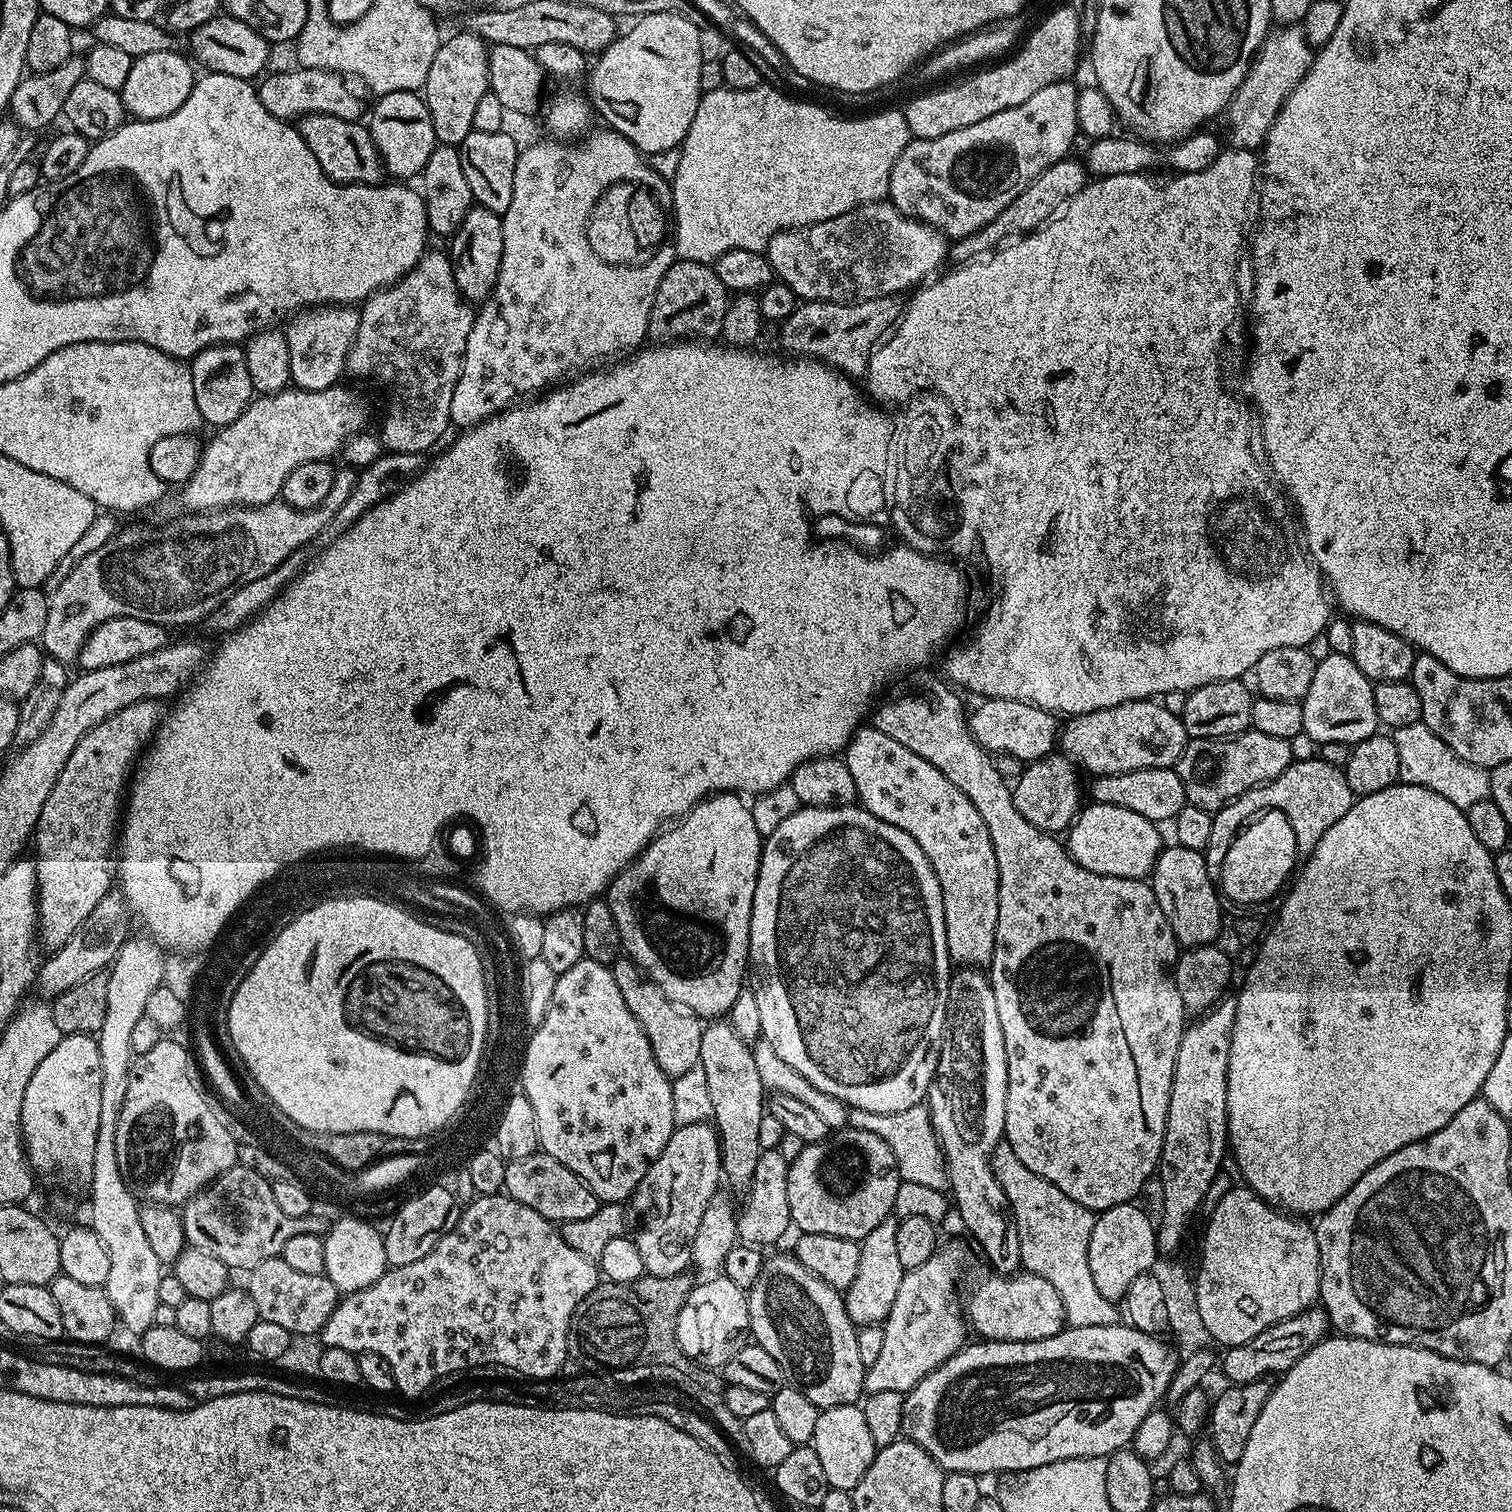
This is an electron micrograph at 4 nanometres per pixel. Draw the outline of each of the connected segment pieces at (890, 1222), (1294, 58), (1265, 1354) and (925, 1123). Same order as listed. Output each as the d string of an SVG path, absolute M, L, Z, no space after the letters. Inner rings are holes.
M889 1218L883 1220L870 1234L859 1241L860 1261L858 1274L852 1285L843 1293L844 1305L852 1323L857 1326L880 1324L887 1320L894 1306L894 1298L898 1298L898 1286L902 1286L902 1278L906 1269L898 1262L897 1221Z
M1296 26L1277 27L1269 31L1261 44L1252 61L1252 67L1248 69L1246 78L1232 95L1232 103L1226 109L1231 147L1259 149L1268 137L1270 126L1274 126L1274 118L1278 118L1286 98L1312 68L1314 48L1308 45L1307 38L1300 30Z
M1313 1306L1297 1316L1286 1318L1258 1334L1250 1342L1245 1344L1234 1344L1227 1349L1228 1352L1222 1356L1222 1368L1224 1364L1224 1376L1229 1385L1245 1384L1255 1380L1263 1380L1271 1377L1271 1372L1283 1374L1292 1368L1298 1358L1302 1358L1316 1345L1319 1340L1329 1335L1330 1325L1328 1314L1323 1307Z
M924 1104L910 1106L910 1110L898 1110L896 1114L874 1114L874 1110L849 1108L847 1127L870 1130L870 1134L878 1134L878 1138L882 1138L882 1142L890 1146L903 1183L930 1186L930 1190L948 1188L948 1169L944 1166L944 1152L940 1149L932 1119Z

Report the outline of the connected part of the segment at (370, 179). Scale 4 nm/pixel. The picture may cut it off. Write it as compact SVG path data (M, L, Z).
M314 114L300 117L298 127L310 154L318 158L318 166L322 166L335 184L379 184L385 179L384 163L363 123L334 118L330 114Z

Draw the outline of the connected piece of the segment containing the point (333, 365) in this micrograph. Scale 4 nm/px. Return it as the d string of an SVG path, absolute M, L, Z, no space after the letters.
M313 306L295 313L286 324L291 383L302 390L337 387L340 375L345 375L348 351L358 334L359 321L360 308L356 306Z

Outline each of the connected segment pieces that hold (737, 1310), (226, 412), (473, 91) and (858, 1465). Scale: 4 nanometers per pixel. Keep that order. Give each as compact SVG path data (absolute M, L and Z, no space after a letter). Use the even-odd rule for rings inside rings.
M722 1274L713 1275L693 1287L676 1323L678 1346L692 1363L709 1370L720 1370L749 1339L748 1297L745 1289L734 1286Z
M212 344L209 348L203 348L197 356L192 357L190 367L194 378L194 402L198 402L198 414L205 425L213 424L213 429L216 430L225 428L252 403L254 393L250 382L250 370L246 370L246 354L240 344Z
M460 30L457 36L452 36L449 40L447 37L441 43L438 54L434 54L434 62L430 62L430 74L426 74L422 95L430 110L437 144L458 146L466 138L466 134L473 132L474 110L482 94L490 91L489 51L489 45L482 37L467 30Z
M859 1403L821 1410L810 1446L814 1454L818 1454L818 1459L826 1470L828 1487L847 1492L851 1492L854 1486L858 1486L858 1482L862 1482L862 1474L870 1470L870 1462L874 1462L878 1451Z

